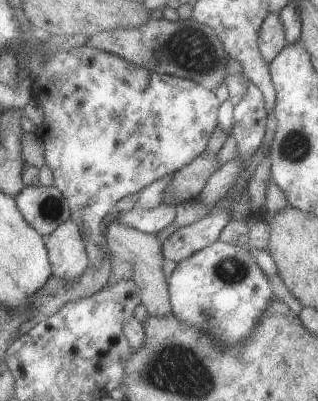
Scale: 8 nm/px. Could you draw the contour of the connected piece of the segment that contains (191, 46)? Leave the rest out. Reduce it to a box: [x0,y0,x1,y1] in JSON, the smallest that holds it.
[85,17,228,92]

